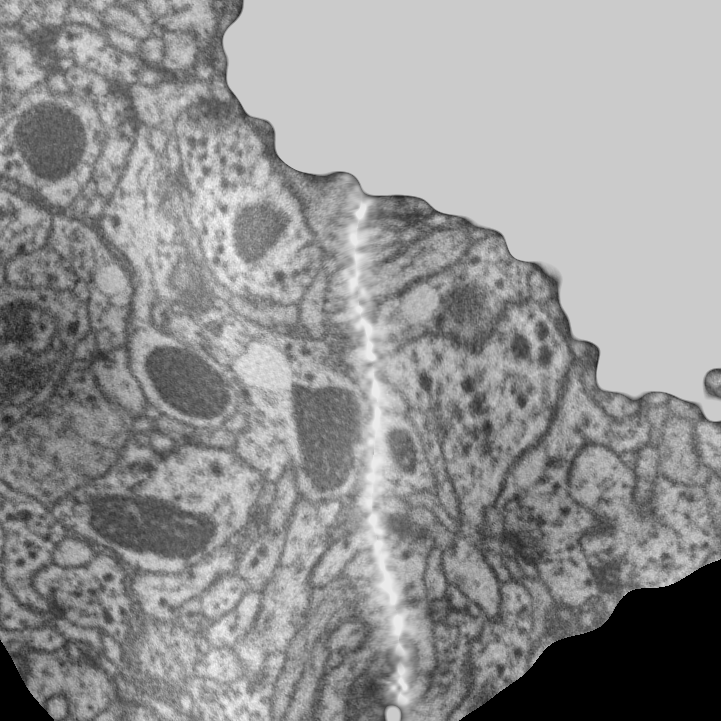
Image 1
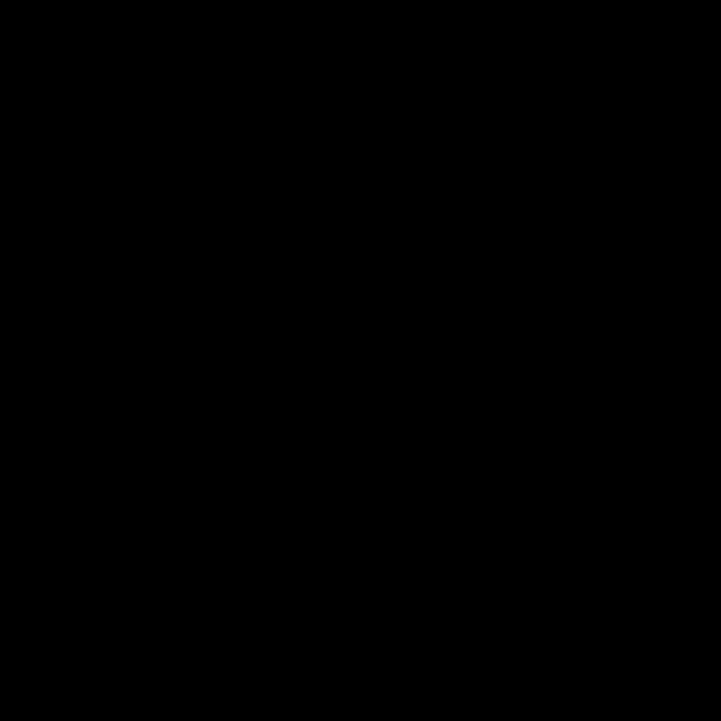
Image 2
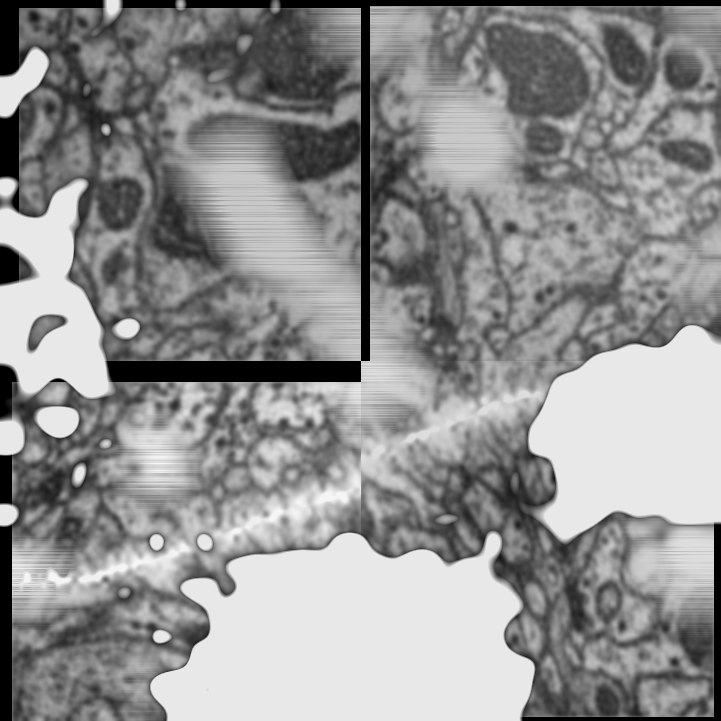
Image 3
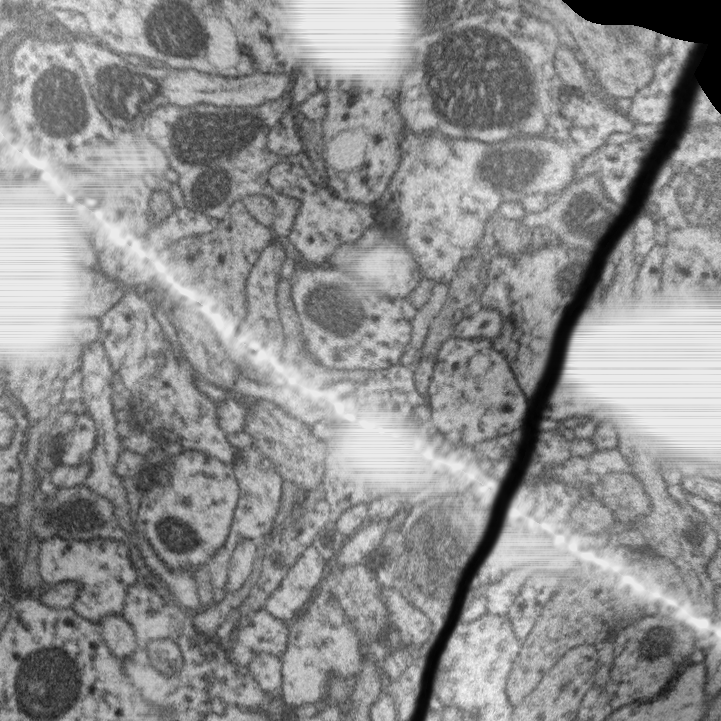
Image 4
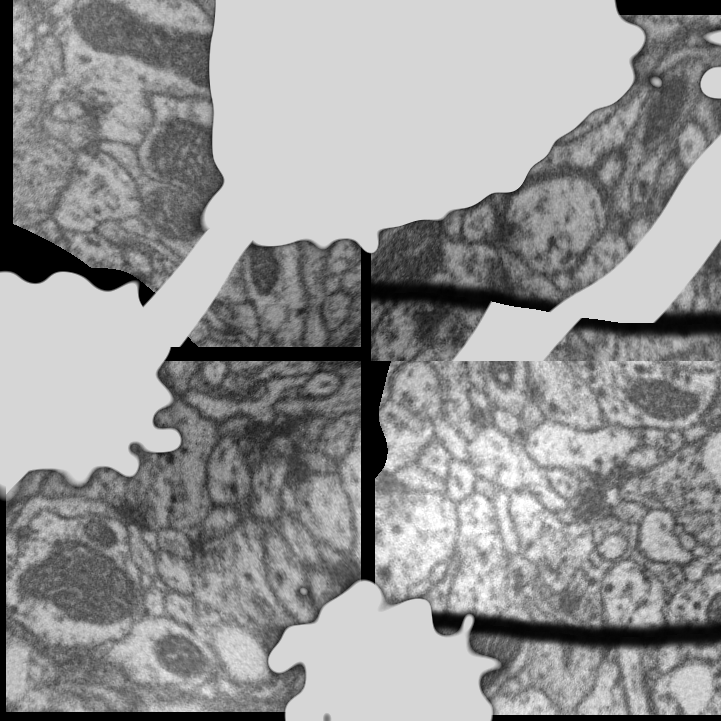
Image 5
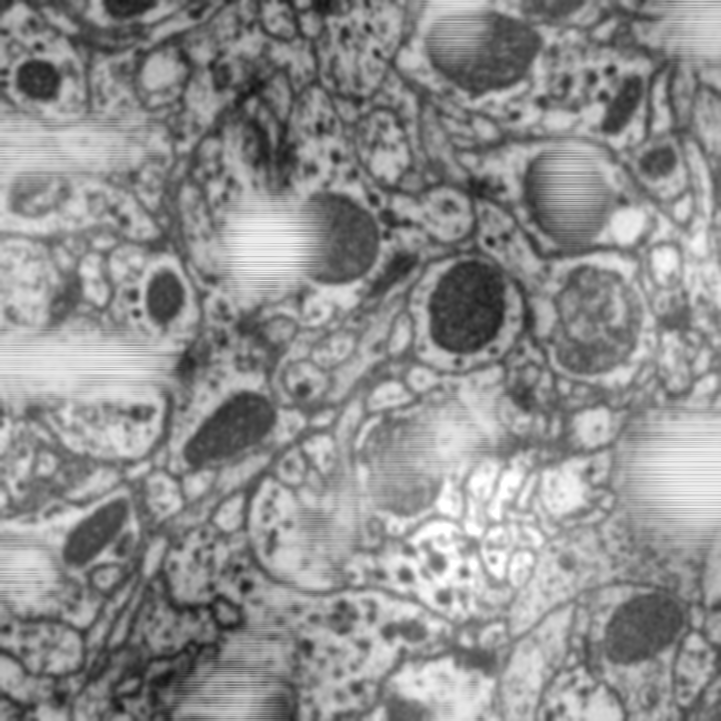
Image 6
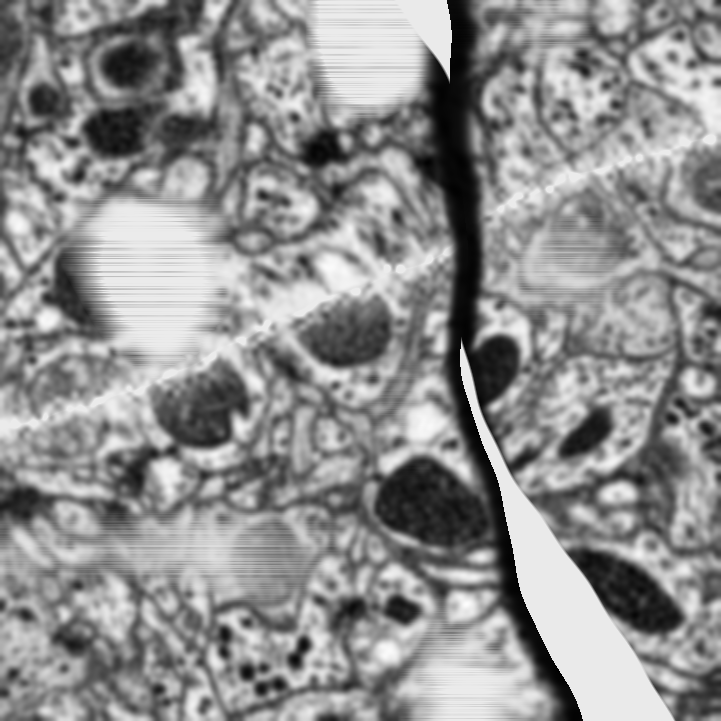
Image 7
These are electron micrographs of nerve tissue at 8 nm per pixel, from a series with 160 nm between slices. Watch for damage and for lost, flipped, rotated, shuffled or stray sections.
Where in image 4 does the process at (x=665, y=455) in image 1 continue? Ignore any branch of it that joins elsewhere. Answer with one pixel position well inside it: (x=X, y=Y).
(x=541, y=719)

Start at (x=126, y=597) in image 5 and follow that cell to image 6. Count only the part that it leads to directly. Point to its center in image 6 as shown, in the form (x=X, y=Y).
(x=233, y=38)

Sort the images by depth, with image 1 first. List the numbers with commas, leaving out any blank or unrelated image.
1, 7, 6, 4, 3, 5

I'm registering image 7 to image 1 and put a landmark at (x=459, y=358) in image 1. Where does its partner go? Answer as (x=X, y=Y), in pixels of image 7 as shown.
(x=298, y=586)

